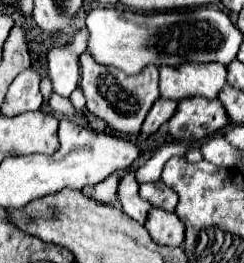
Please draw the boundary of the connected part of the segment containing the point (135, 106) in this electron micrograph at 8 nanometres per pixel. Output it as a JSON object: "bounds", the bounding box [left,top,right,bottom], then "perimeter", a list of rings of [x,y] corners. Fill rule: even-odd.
{"bounds":[79,51,159,135],"perimeter":[[[87,51],[79,57],[79,65],[81,65],[79,89],[83,91],[85,99],[89,99],[87,109],[93,115],[107,121],[107,125],[119,133],[129,133],[129,135],[139,133],[147,111],[151,109],[155,99],[159,99],[159,67],[151,65],[145,67],[139,75],[129,77],[115,67],[103,67]]]}

